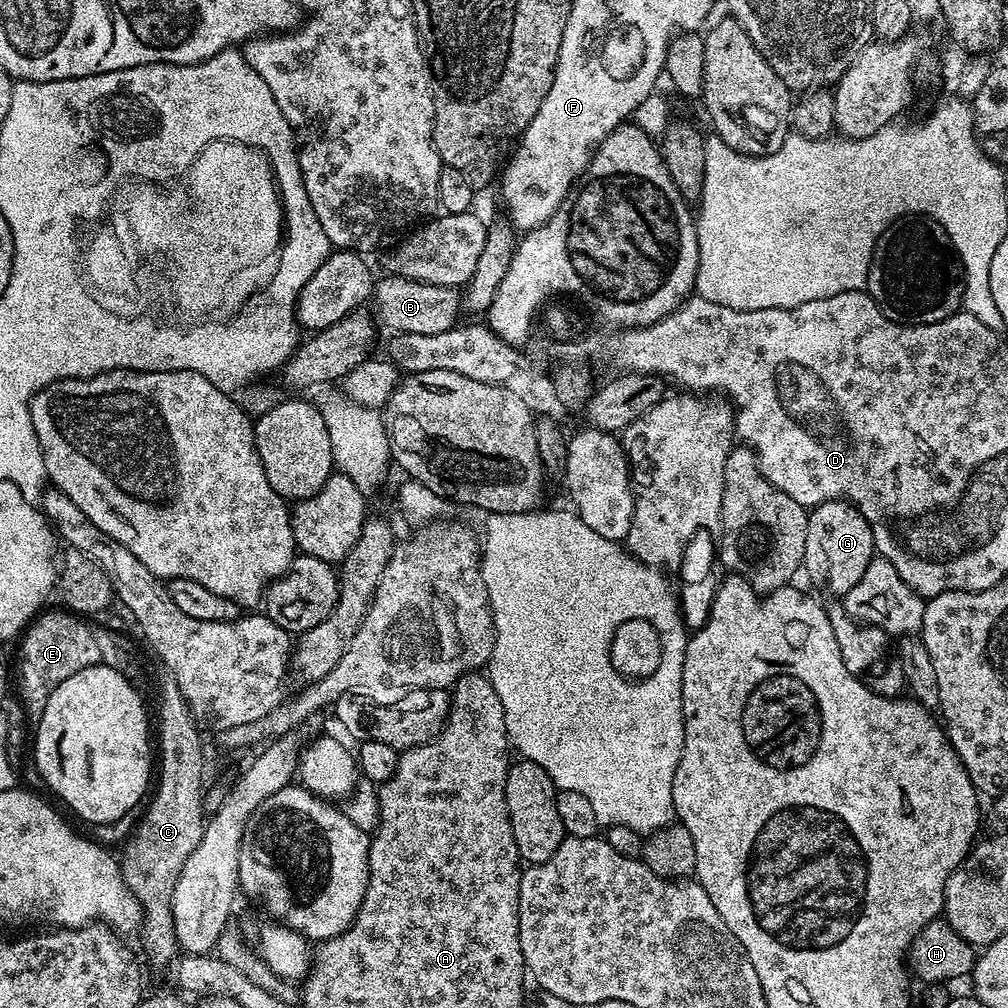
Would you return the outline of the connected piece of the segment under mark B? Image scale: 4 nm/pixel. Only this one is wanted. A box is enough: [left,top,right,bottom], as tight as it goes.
[372,274,462,334]

